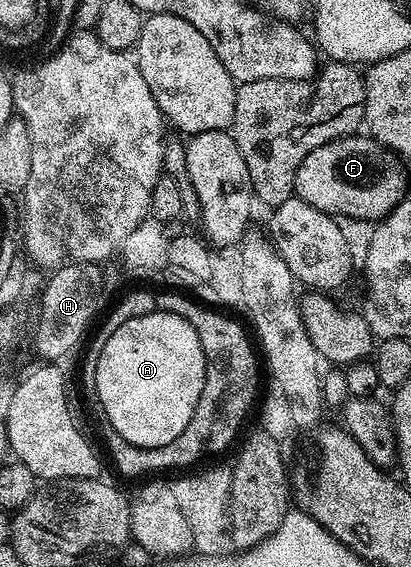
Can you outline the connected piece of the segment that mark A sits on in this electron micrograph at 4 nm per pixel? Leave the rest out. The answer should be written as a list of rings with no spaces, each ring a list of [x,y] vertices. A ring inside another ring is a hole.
[[[157,309],[144,317],[132,317],[132,321],[124,321],[108,341],[101,343],[97,352],[98,360],[92,376],[94,391],[106,414],[105,422],[116,429],[124,441],[137,447],[163,447],[176,441],[176,437],[188,429],[188,421],[192,421],[196,401],[200,401],[204,389],[206,365],[197,331],[184,317]]]

